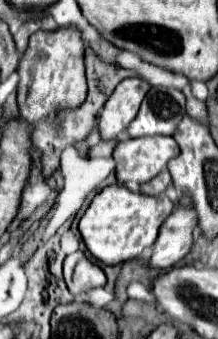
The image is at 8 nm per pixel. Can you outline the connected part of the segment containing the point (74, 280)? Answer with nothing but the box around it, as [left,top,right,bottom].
[64,251,106,295]

